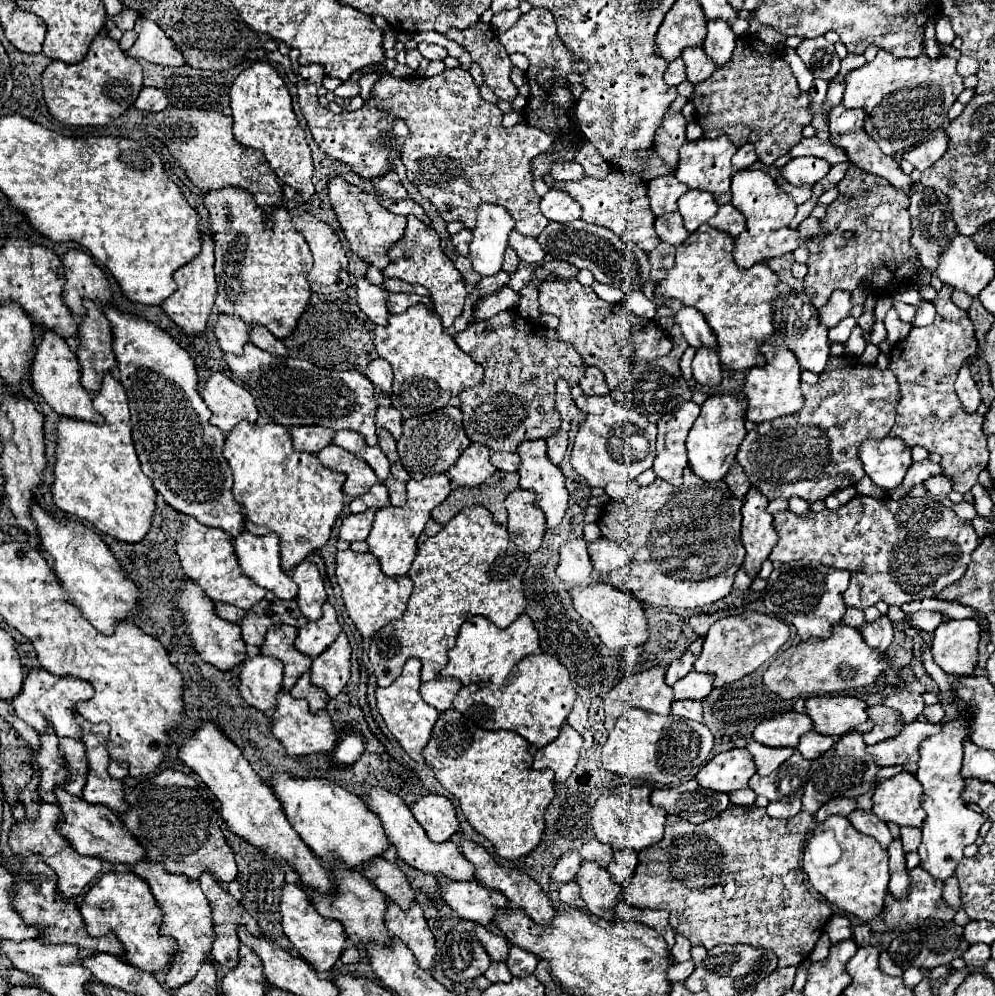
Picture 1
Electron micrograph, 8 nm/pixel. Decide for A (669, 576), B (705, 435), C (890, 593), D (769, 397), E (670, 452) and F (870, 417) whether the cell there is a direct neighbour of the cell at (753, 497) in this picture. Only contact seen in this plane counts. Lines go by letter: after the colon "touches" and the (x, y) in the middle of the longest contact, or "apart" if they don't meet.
A: touches (740, 535)
B: apart
C: touches (776, 534)
D: apart
E: apart
F: touches (761, 493)

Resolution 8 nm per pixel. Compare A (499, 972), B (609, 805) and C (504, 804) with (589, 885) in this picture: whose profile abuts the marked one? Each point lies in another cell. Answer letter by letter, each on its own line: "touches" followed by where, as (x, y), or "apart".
A: apart
B: apart
C: apart

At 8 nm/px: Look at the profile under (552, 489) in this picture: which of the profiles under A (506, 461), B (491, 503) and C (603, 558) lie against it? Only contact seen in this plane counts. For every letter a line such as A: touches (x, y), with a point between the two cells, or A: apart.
A: touches (518, 461)
B: touches (518, 479)
C: apart

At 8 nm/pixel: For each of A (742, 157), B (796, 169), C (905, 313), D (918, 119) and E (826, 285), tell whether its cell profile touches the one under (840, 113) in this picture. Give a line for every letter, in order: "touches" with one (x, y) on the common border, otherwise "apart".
A: apart
B: apart
C: apart
D: touches (865, 130)
E: touches (880, 176)

